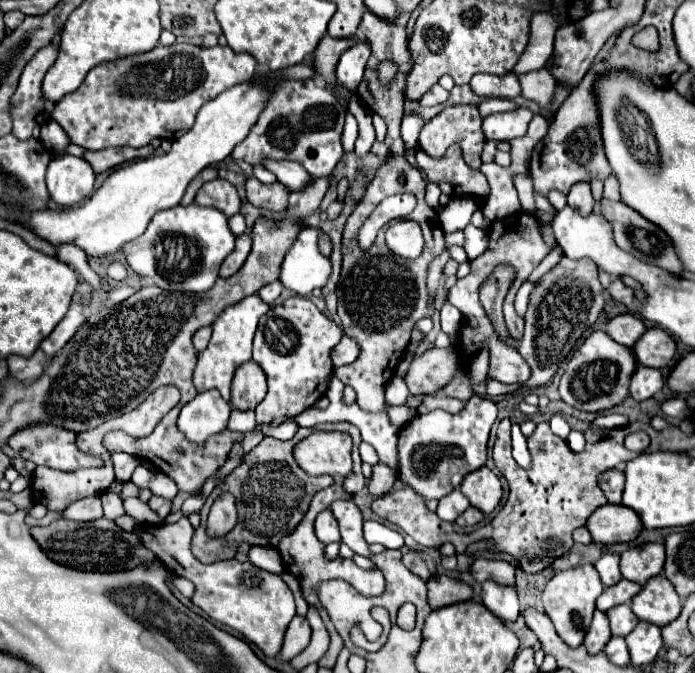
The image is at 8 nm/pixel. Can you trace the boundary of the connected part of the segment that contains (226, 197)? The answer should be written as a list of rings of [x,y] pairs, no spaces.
[[[217,178],[213,182],[205,182],[199,188],[193,202],[199,206],[219,208],[227,218],[241,212],[241,196],[239,196],[237,188],[229,180],[223,180],[223,178]]]

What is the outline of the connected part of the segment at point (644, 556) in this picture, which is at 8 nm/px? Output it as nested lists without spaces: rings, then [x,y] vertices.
[[[643,544],[629,548],[621,554],[621,574],[623,578],[645,584],[649,578],[657,576],[665,564],[663,544]]]

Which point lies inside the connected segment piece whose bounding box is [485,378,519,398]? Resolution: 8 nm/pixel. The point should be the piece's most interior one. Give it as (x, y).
(494, 388)

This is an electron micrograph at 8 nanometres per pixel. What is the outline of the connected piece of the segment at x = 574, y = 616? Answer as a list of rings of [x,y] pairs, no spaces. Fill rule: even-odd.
[[[591,564],[563,570],[563,572],[555,572],[553,578],[547,582],[547,586],[543,590],[545,614],[551,618],[557,634],[561,636],[561,640],[567,646],[577,648],[579,644],[583,644],[583,638],[587,634],[587,628],[589,628],[593,612],[595,612],[595,600],[601,592],[603,592],[601,578]]]

